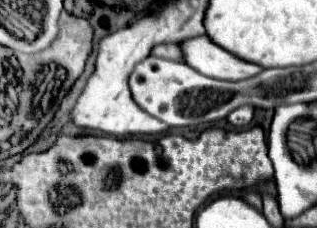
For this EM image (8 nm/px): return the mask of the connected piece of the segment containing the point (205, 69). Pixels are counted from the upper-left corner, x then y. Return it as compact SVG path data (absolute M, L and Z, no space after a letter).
M207 35L193 37L185 43L179 43L183 51L183 61L199 71L201 75L213 77L213 79L225 79L225 81L241 81L247 77L257 75L263 71L255 63L247 63L225 49L217 47Z

